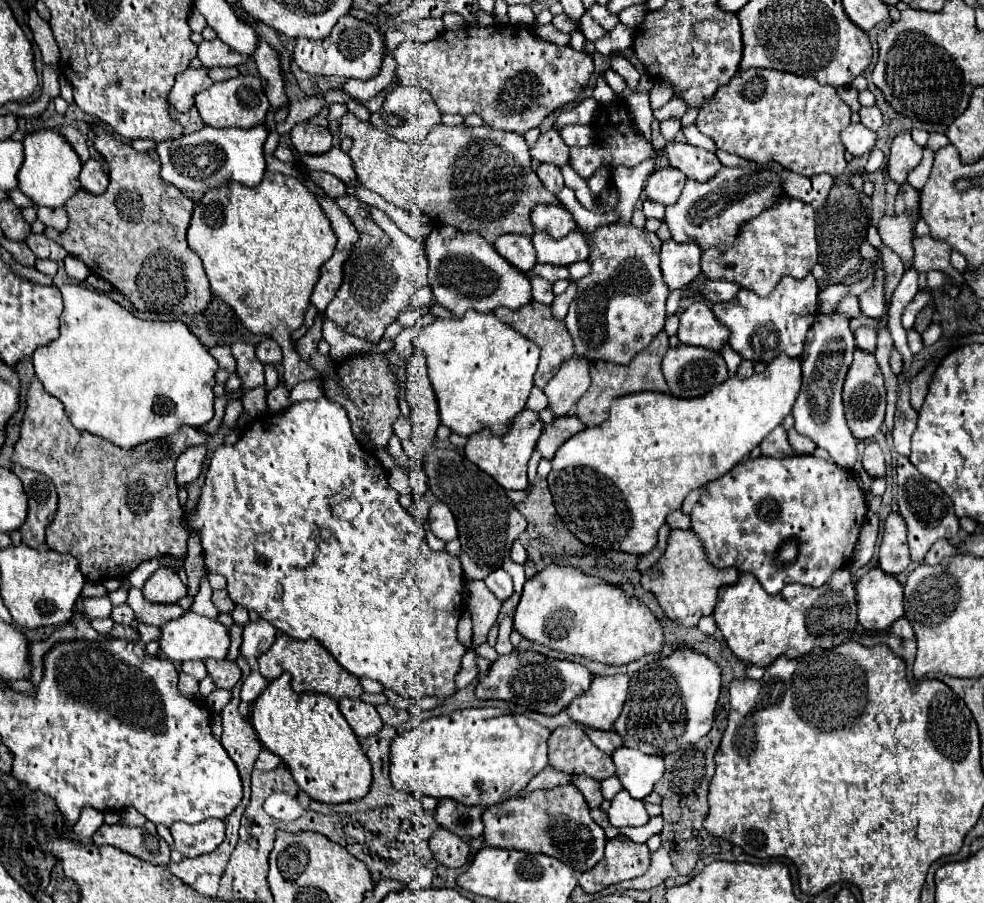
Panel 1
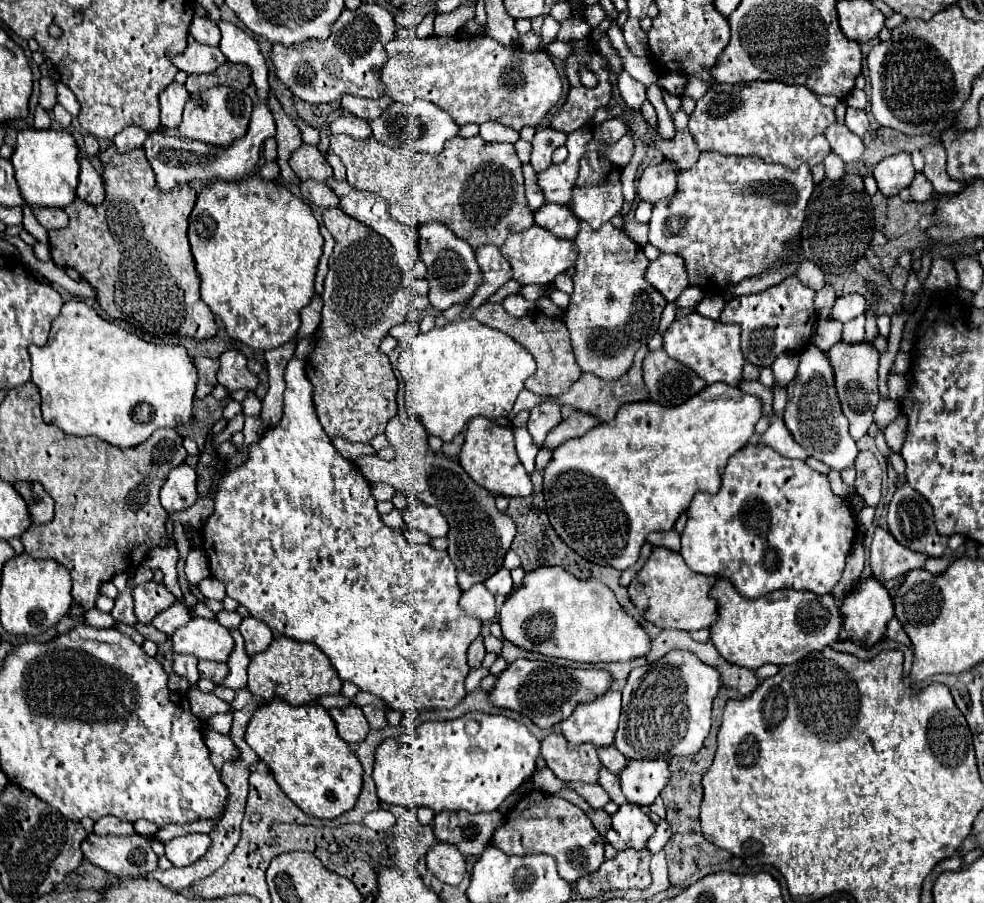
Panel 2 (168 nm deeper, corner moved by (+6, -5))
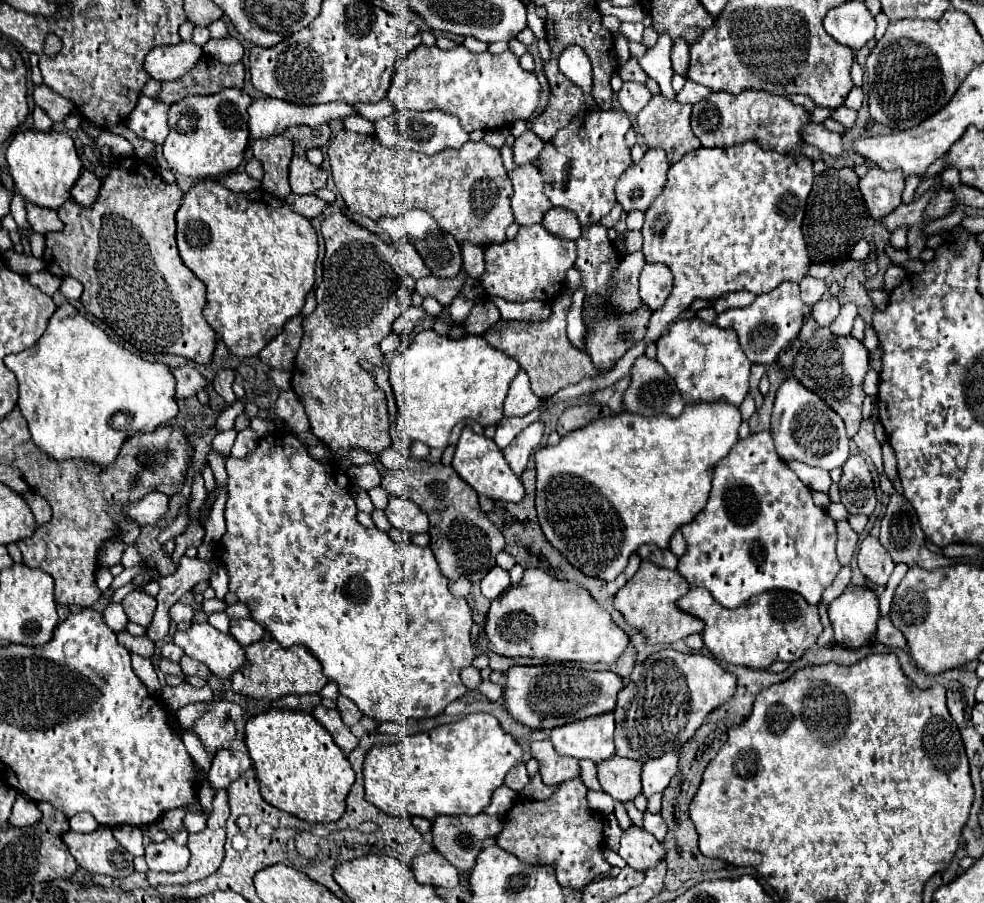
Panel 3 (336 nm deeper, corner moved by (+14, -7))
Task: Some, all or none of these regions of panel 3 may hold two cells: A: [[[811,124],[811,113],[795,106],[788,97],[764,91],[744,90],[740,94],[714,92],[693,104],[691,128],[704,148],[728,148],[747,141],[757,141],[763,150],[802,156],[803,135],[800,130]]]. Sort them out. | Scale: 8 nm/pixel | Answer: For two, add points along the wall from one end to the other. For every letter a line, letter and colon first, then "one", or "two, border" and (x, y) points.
A: one

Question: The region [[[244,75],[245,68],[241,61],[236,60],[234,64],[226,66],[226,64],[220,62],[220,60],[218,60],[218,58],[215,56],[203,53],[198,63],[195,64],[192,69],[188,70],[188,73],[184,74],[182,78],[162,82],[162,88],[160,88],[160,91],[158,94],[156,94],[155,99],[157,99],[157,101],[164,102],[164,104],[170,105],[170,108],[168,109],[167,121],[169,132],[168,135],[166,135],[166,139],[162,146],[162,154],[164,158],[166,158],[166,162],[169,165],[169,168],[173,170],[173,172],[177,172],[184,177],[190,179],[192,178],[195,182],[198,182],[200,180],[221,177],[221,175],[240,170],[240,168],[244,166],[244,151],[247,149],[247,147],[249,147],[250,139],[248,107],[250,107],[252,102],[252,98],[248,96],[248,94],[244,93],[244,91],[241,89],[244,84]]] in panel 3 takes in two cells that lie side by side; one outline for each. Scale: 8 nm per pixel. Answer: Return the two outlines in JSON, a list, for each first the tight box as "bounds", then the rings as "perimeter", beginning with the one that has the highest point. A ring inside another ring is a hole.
[{"bounds":[155,53,245,105],"perimeter":[[[203,53],[198,63],[188,70],[188,73],[184,74],[182,78],[162,82],[162,88],[156,94],[155,99],[164,102],[164,104],[172,105],[187,98],[187,96],[210,96],[225,90],[225,88],[241,89],[244,84],[244,75],[245,68],[241,61],[236,60],[234,64],[226,66],[215,56]]]},{"bounds":[162,88,252,182],"perimeter":[[[225,88],[210,96],[187,96],[170,105],[168,109],[168,135],[162,146],[162,154],[169,168],[195,182],[221,177],[244,166],[244,151],[249,147],[249,111],[252,98],[239,88]]]}]

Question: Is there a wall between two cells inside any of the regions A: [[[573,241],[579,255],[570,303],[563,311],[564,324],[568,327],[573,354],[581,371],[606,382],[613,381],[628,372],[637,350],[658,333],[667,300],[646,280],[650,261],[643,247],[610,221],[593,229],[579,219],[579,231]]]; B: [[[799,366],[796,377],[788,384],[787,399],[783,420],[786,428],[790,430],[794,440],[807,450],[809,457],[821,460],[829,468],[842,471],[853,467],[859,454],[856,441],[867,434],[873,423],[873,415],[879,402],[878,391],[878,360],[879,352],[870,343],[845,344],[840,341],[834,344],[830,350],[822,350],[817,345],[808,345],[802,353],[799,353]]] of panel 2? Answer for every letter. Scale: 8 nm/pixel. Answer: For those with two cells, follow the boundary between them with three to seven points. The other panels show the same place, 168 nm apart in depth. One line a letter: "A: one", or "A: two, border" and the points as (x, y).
A: one
B: two, border (827, 351), (826, 354), (831, 364), (841, 411), (848, 421), (848, 433), (855, 441)

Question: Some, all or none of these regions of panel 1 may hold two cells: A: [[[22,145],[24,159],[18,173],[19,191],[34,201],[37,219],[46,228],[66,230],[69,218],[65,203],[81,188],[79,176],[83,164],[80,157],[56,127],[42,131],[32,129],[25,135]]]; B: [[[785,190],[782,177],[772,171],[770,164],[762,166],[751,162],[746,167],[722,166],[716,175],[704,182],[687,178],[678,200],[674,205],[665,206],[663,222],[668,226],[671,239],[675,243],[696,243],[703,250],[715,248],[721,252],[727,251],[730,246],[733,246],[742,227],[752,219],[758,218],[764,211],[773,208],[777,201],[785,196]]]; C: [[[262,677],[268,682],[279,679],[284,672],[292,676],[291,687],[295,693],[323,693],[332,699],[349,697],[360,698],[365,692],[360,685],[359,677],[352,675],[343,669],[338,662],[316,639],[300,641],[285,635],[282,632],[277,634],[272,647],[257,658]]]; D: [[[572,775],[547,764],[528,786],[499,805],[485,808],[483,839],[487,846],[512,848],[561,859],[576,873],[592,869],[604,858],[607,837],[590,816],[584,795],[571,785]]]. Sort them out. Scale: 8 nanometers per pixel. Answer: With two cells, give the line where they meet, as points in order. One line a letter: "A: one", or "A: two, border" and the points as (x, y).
A: two, border (35, 206), (39, 204), (50, 207), (64, 207)
B: one
C: one
D: two, border (570, 784), (560, 784), (545, 789), (534, 789), (525, 795), (515, 798)

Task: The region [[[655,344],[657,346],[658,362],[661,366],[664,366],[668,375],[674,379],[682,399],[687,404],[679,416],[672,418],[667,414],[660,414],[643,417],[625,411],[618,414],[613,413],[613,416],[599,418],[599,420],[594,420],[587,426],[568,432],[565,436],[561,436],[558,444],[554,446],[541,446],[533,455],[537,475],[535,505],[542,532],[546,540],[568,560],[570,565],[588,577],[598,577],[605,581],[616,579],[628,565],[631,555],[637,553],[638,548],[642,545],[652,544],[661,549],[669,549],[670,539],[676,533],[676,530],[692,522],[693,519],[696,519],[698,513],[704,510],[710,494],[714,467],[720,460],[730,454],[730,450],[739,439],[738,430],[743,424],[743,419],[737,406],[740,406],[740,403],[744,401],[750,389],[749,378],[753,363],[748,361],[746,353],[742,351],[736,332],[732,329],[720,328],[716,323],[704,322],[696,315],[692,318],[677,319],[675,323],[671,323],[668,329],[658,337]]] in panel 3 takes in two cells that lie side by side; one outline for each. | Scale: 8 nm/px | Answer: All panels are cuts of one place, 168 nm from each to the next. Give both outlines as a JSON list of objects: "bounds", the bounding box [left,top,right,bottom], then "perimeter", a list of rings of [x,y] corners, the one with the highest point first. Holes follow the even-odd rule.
[{"bounds":[657,316,753,406],"perimeter":[[[698,316],[677,319],[668,329],[658,337],[657,360],[664,366],[668,375],[674,379],[682,399],[686,404],[716,404],[727,402],[732,406],[740,406],[746,398],[749,386],[750,371],[753,363],[748,361],[746,353],[742,351],[739,338],[732,329],[720,328],[718,325],[709,324],[700,320]]]},{"bounds":[533,402,741,581],"perimeter":[[[727,402],[688,404],[675,418],[667,414],[643,417],[623,411],[568,432],[554,446],[541,446],[533,455],[537,475],[535,505],[546,540],[582,574],[605,581],[616,579],[640,546],[652,544],[669,549],[676,530],[704,510],[714,467],[738,442],[741,424],[740,409]]]}]

